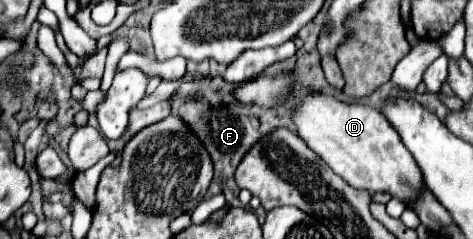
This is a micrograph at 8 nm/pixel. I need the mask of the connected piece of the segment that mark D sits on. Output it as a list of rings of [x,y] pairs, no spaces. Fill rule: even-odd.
[[[309,94],[295,110],[295,124],[305,144],[351,186],[371,194],[387,192],[407,208],[413,208],[421,192],[427,190],[417,162],[381,112],[361,104],[345,104],[333,96]]]

